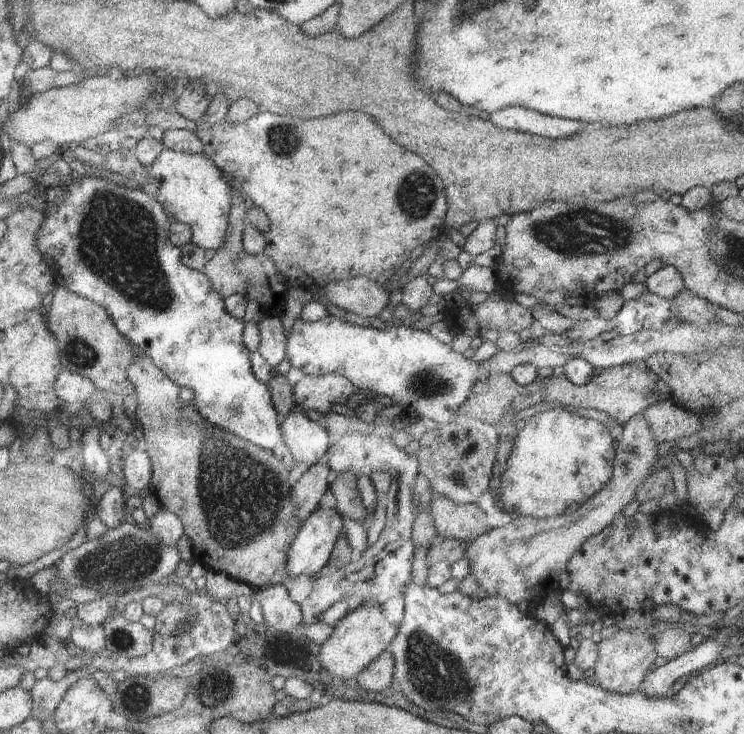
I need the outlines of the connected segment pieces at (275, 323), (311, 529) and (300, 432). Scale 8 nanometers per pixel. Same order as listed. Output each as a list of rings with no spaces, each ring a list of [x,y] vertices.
[[[265,314],[258,322],[262,341],[258,351],[277,370],[287,357],[288,338],[279,317]]]
[[[318,508],[303,521],[297,538],[288,552],[291,577],[317,575],[331,558],[333,546],[343,531],[343,516],[337,508]]]
[[[292,410],[280,425],[293,459],[309,467],[321,462],[333,443],[323,422],[311,422],[303,410]]]

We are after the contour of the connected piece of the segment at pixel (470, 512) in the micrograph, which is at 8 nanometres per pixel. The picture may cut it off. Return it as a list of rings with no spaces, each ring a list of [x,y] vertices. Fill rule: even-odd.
[[[433,496],[431,513],[436,532],[444,540],[457,539],[470,544],[492,530],[487,515],[476,504],[458,505],[446,496]]]

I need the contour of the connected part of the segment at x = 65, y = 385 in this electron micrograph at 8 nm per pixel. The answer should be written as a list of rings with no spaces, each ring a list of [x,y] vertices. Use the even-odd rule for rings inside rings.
[[[64,368],[58,376],[56,392],[65,402],[88,403],[98,388],[90,378]]]

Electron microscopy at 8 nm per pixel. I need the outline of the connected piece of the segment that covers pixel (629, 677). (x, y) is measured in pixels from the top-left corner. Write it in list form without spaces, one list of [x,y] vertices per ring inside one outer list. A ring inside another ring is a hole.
[[[621,629],[614,633],[612,637],[601,640],[598,643],[599,660],[595,665],[594,679],[596,684],[604,689],[621,694],[631,694],[637,692],[641,682],[644,682],[645,672],[655,660],[654,640],[648,630],[640,632],[638,630]]]

